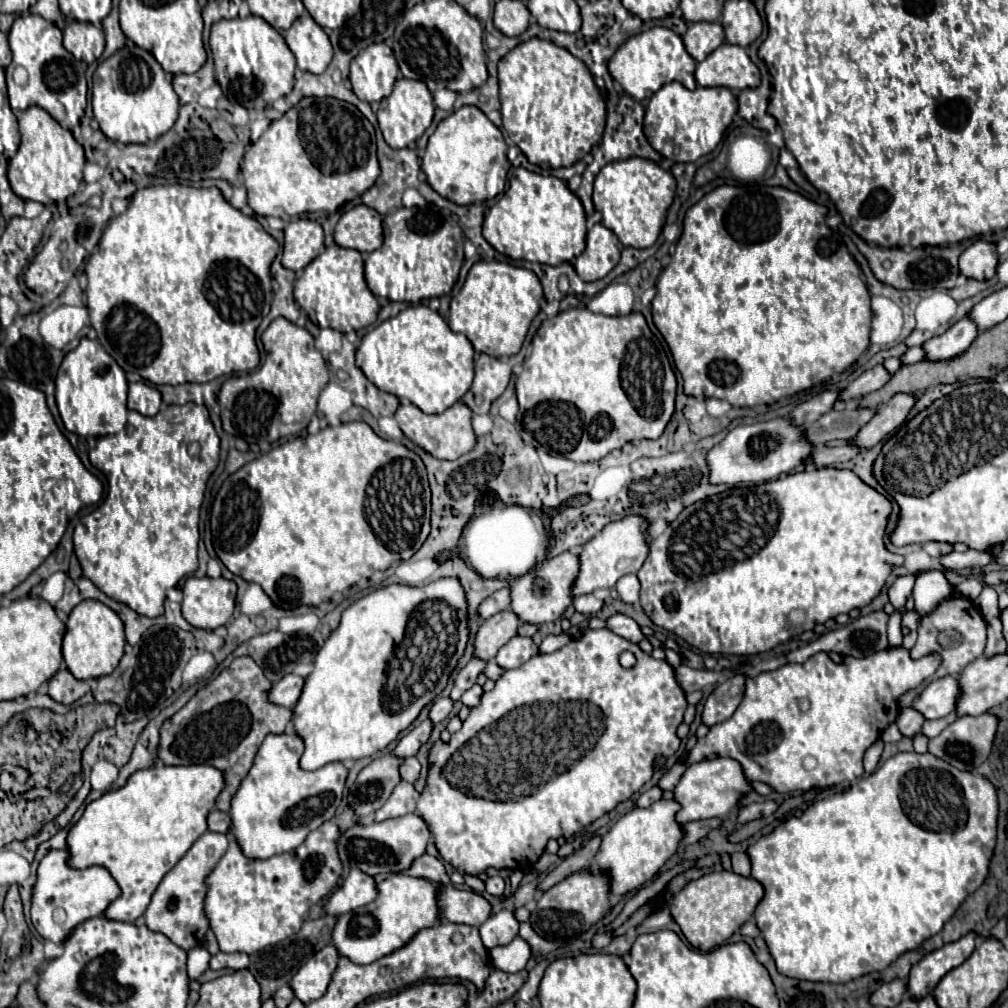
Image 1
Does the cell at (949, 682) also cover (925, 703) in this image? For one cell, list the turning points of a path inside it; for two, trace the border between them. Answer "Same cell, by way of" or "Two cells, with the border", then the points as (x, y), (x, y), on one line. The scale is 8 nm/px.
Same cell, by way of (939, 692)

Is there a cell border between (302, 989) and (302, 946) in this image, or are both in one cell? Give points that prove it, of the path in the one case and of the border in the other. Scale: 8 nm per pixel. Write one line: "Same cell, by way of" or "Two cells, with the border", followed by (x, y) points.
Two cells, with the border (289, 984), (297, 969), (300, 969), (300, 966), (305, 961), (308, 961), (309, 957), (313, 956), (313, 953), (319, 952), (322, 948), (332, 943)

